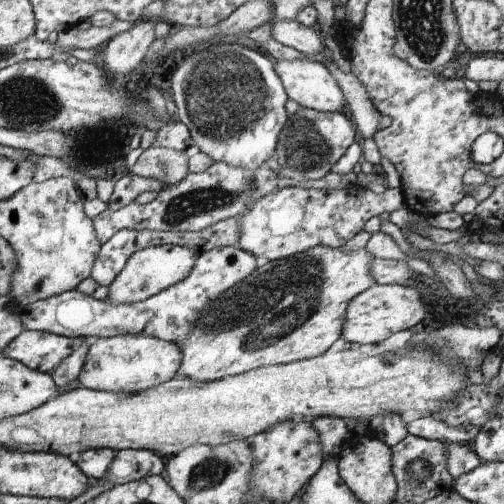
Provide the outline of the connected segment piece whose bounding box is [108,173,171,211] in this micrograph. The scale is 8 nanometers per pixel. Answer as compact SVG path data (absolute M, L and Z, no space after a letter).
M132 173L122 176L114 186L114 191L108 202L108 208L112 211L121 210L121 208L135 202L134 200L139 194L143 194L143 192L160 193L169 184L171 182L161 182L161 180Z

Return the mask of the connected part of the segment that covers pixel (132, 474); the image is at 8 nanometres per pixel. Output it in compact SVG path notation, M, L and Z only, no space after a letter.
M123 449L116 453L105 479L114 485L121 485L135 480L141 480L151 475L165 475L167 460L158 453L147 449Z

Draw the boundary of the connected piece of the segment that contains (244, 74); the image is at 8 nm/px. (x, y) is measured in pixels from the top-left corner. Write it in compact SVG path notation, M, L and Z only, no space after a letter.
M217 36L213 41L191 48L172 74L172 102L180 122L189 128L196 149L209 154L215 163L227 162L257 170L276 154L280 134L290 118L285 110L290 98L281 77L275 72L274 63L265 54L235 43L236 39L236 36Z

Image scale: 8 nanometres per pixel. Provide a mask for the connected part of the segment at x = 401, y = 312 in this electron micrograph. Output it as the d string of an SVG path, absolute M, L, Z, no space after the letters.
M373 285L352 300L343 324L342 343L369 345L385 340L391 334L401 330L411 330L423 314L429 311L429 306L423 302L423 297L414 288L407 285Z

